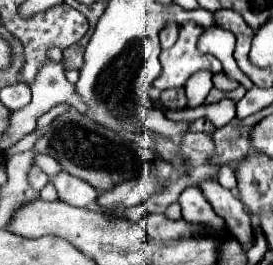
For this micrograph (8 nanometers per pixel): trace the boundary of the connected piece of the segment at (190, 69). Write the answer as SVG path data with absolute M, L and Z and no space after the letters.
M187 21L181 25L179 41L171 49L167 49L159 55L163 73L155 81L157 89L185 87L187 79L199 69L209 69L213 73L223 71L223 65L217 57L201 53L197 49L197 43L199 43L199 37L203 35L203 31L205 29L195 21Z

